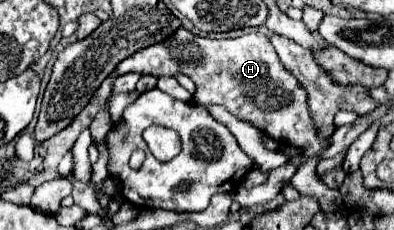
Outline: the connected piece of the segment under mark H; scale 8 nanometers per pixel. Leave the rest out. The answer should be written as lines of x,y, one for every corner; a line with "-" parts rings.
181,27
173,37
165,39
163,43
141,49
133,57
121,61
111,75
119,77
125,73
139,73
153,77
183,73
195,83
197,103
221,105
237,119
251,123
253,127
263,131
267,137
273,137
275,141
307,143
301,155
303,163
297,167
295,175
291,177
293,187
297,187
299,193
313,193
313,197
319,199
319,205
325,213
331,213
343,205
341,193
321,183
315,173
315,167
321,161
321,153
329,147
331,141
319,137
313,119
309,115
307,91
281,65
267,35
249,33
235,39
205,39

